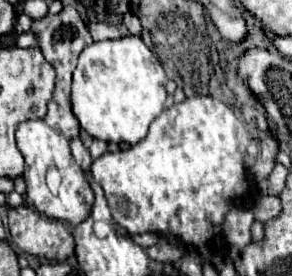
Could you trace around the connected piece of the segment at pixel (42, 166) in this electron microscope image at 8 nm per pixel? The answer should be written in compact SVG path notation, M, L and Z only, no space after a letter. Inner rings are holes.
M34 119L20 123L20 127L16 129L16 143L26 161L26 169L22 175L26 181L26 199L32 201L34 207L50 219L70 221L72 225L82 223L90 215L94 193L86 181L84 171L78 167L70 153L68 139L64 135L58 135L58 131L54 131L52 127L48 127L44 119ZM54 167L60 171L60 177L54 171Z

